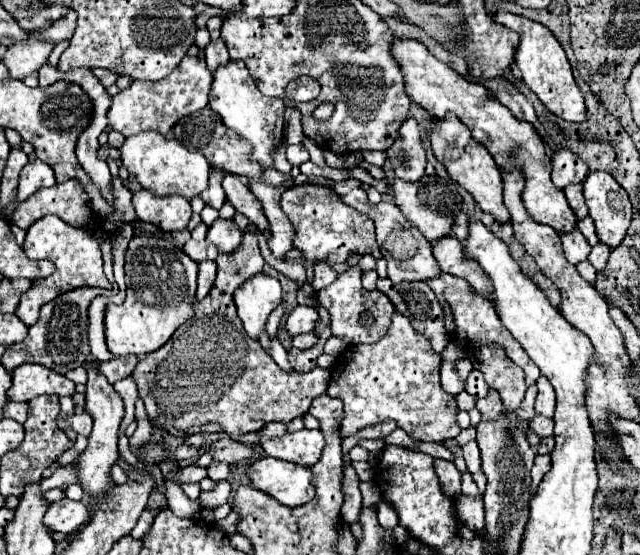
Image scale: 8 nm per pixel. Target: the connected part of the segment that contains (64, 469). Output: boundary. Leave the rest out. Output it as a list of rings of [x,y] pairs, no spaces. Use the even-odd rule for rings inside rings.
[[[77,456],[71,464],[57,468],[51,478],[45,478],[45,480],[41,482],[41,488],[51,490],[51,488],[61,488],[63,484],[73,484],[73,482],[77,482],[77,470],[75,470],[75,464],[77,464],[77,462],[79,462],[79,456]]]

